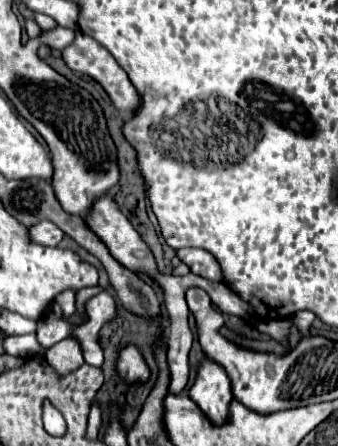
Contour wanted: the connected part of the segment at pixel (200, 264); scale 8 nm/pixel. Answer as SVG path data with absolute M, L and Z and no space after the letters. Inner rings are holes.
M180 248L176 250L176 256L190 268L192 274L202 276L212 282L222 282L220 278L220 266L214 262L212 254L198 248Z

